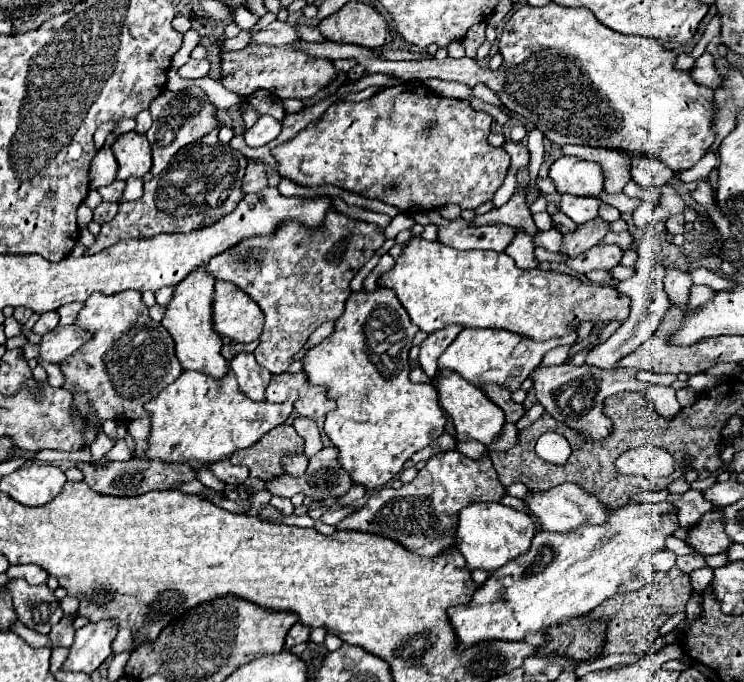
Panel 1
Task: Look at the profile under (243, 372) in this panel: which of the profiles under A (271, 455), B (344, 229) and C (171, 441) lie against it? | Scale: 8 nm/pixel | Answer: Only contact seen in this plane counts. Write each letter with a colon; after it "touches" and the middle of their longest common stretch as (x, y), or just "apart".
A: apart
B: touches (261, 365)
C: touches (241, 391)

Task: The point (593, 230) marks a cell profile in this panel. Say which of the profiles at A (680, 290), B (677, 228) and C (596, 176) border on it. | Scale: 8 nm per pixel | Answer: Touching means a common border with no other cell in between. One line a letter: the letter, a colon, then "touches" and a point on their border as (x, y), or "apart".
A: apart
B: apart
C: apart

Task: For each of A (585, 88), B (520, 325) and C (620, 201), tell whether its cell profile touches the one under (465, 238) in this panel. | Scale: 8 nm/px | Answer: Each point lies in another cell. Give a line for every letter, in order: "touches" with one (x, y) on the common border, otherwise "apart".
A: apart
B: touches (469, 249)
C: apart

